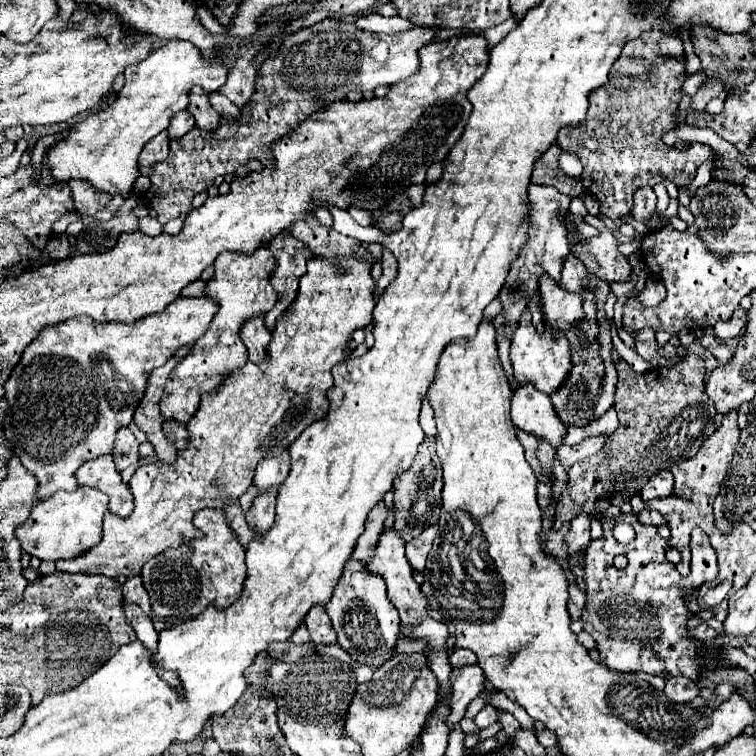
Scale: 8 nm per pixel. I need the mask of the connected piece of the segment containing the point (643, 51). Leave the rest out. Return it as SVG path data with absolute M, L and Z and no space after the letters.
M649 30L635 38L633 42L625 44L621 56L617 58L615 70L609 74L609 82L589 94L589 112L587 120L573 128L563 128L559 132L557 144L573 152L581 164L583 164L583 174L581 174L581 184L583 188L595 196L601 202L601 214L609 218L621 218L623 214L631 212L633 208L633 192L645 184L653 186L661 182L663 178L669 178L677 186L689 186L697 174L697 168L713 160L715 154L709 146L693 142L685 150L677 150L675 146L667 146L661 138L665 132L673 130L679 120L679 102L683 98L681 86L687 80L687 70L685 70L685 48L681 36L669 36L663 34L661 30Z

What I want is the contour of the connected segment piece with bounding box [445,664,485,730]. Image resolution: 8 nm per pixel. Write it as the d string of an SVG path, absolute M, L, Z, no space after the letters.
M478 664L465 665L461 670L451 672L451 690L449 690L449 716L445 724L453 726L465 716L469 702L485 688L485 675Z

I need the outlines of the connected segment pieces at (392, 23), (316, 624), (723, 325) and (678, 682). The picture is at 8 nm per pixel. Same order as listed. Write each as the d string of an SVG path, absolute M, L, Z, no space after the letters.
M365 14L357 18L357 28L361 30L371 30L375 34L397 34L409 28L415 28L417 24L413 24L411 20L405 20L401 16L393 16L393 18L383 18L379 14Z
M317 604L317 608L311 608L305 616L305 626L311 632L311 640L315 644L335 644L337 634L333 632L333 626L329 624L329 616L325 616L325 606Z
M737 308L737 310L733 312L731 320L727 320L727 322L717 322L717 324L713 326L715 336L717 336L717 338L721 338L721 340L737 338L737 336L739 336L739 332L743 330L745 322L747 322L747 314L745 314L745 310L743 310L743 308Z
M681 675L676 676L676 678L675 676L663 676L663 680L665 680L665 694L671 702L685 704L699 694L699 688L689 678Z

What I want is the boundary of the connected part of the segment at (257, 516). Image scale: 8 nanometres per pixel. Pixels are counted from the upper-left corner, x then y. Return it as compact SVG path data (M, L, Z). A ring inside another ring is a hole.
M269 488L269 492L259 492L247 510L247 522L257 528L257 532L267 532L275 520L275 498L279 488Z

